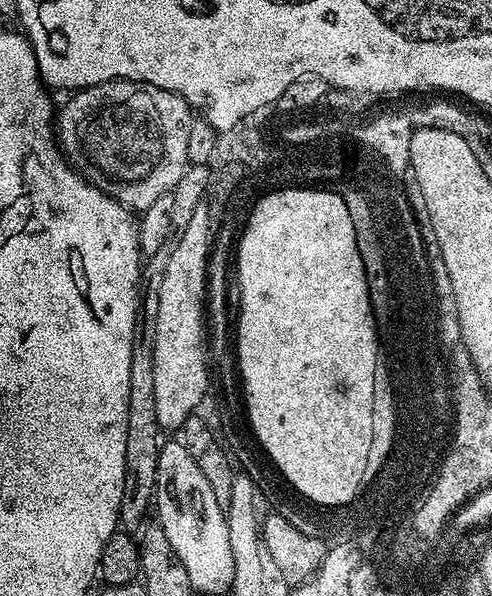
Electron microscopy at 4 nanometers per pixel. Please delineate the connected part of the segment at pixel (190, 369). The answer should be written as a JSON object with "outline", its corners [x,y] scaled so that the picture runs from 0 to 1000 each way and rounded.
{"outline":[[[421,344],[398,346],[390,372],[376,384],[374,396],[358,408],[341,450],[323,480],[323,503],[317,520],[309,525],[313,537],[313,581],[303,586],[309,607],[311,646],[315,648],[315,685],[323,720],[337,721],[348,711],[362,711],[378,691],[386,690],[411,663],[417,624],[411,616],[409,544],[404,544],[404,517],[413,483],[413,451],[425,440],[431,414],[431,389],[427,396],[427,356]]]}

